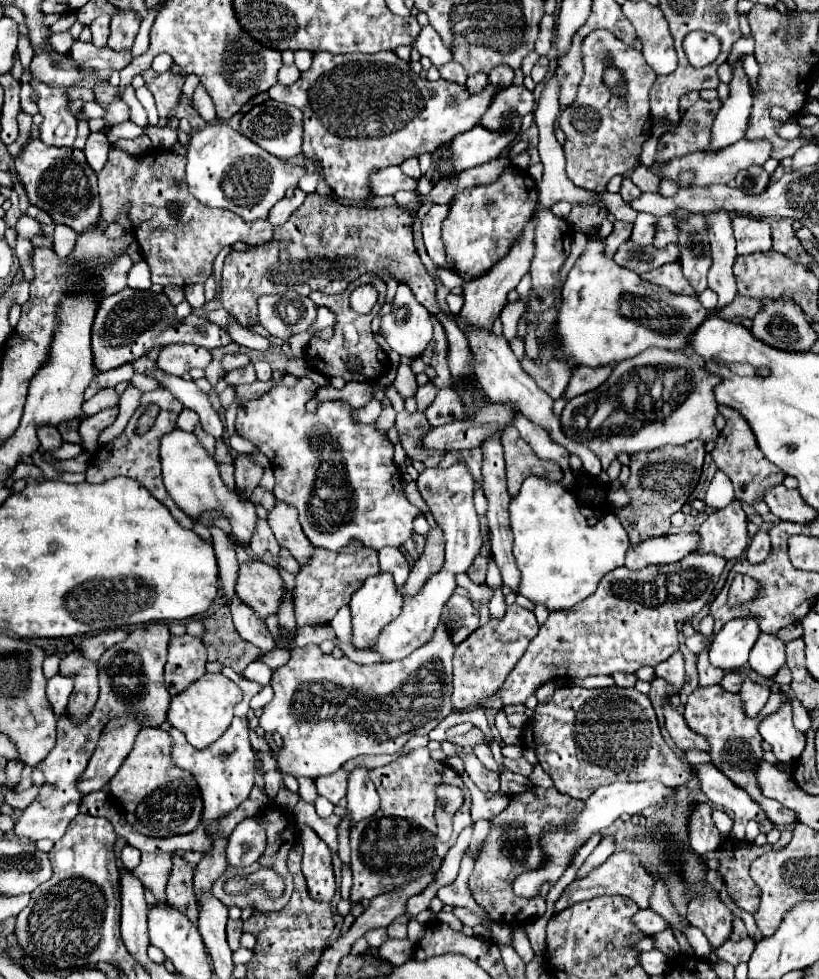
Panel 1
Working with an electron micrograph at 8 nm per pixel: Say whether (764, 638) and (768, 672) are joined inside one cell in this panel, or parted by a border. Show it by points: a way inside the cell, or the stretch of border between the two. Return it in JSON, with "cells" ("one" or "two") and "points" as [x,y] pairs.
{"cells":"one","points":[[761,647]]}

